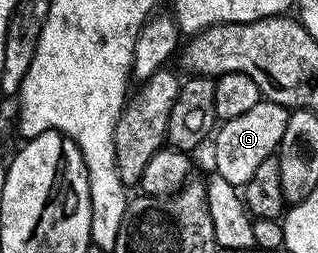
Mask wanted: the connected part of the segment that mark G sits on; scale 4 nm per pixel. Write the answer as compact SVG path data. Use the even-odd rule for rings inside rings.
M262 100L248 109L243 116L234 116L234 120L223 123L215 131L216 138L216 167L215 173L222 176L222 180L230 180L238 188L244 187L254 176L258 164L262 160L273 157L279 151L282 132L286 132L286 120L289 107L279 106L273 102Z

